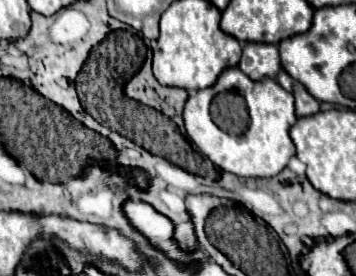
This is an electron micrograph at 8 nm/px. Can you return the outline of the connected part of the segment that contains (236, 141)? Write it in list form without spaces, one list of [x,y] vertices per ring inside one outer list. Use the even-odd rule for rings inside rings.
[[[228,67],[222,71],[222,75],[218,77],[218,81],[212,87],[190,93],[190,97],[184,105],[182,117],[184,117],[186,133],[196,143],[200,153],[206,155],[218,169],[240,175],[240,177],[274,177],[286,167],[288,159],[296,153],[294,143],[288,133],[288,129],[296,121],[294,97],[292,97],[292,93],[282,89],[280,83],[272,77],[254,81],[248,75],[244,75],[238,67]],[[222,91],[236,91],[246,99],[250,121],[248,121],[246,131],[240,135],[230,135],[230,133],[218,129],[214,125],[214,121],[210,119],[208,107],[210,107],[212,95],[222,93]]]

